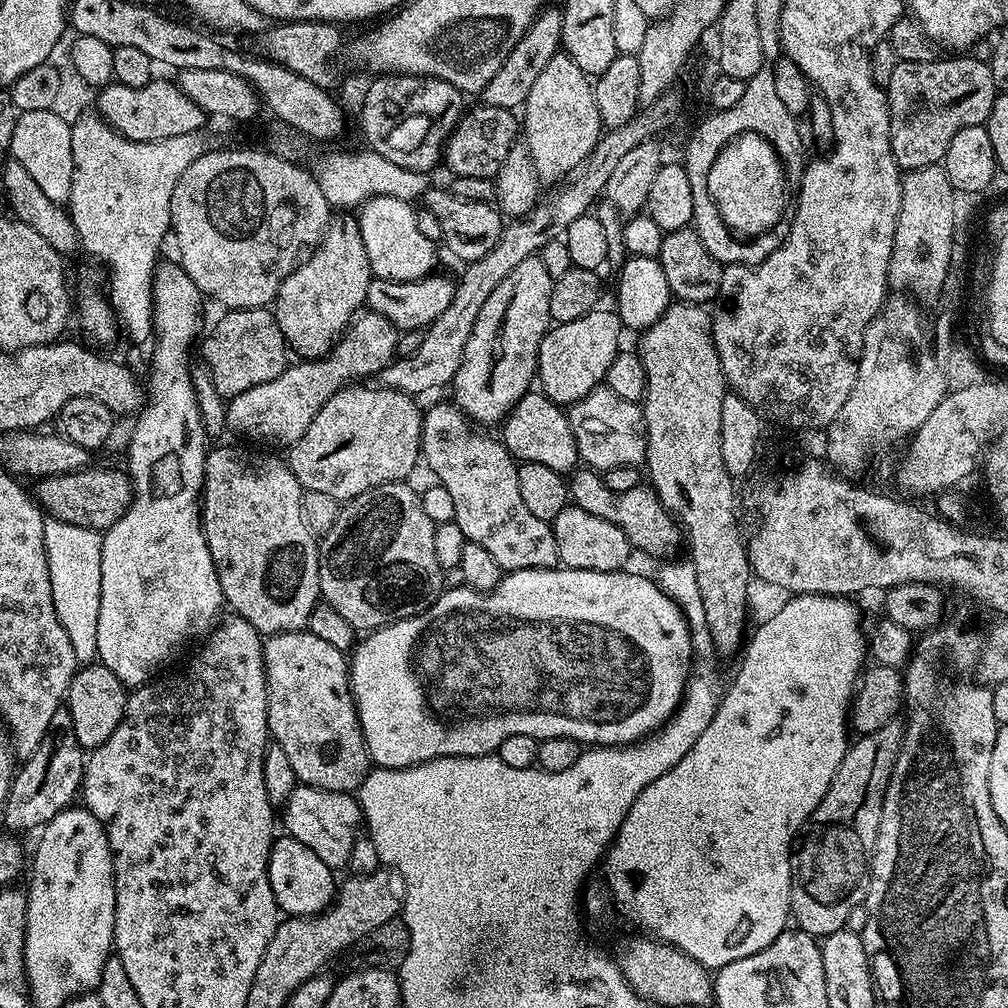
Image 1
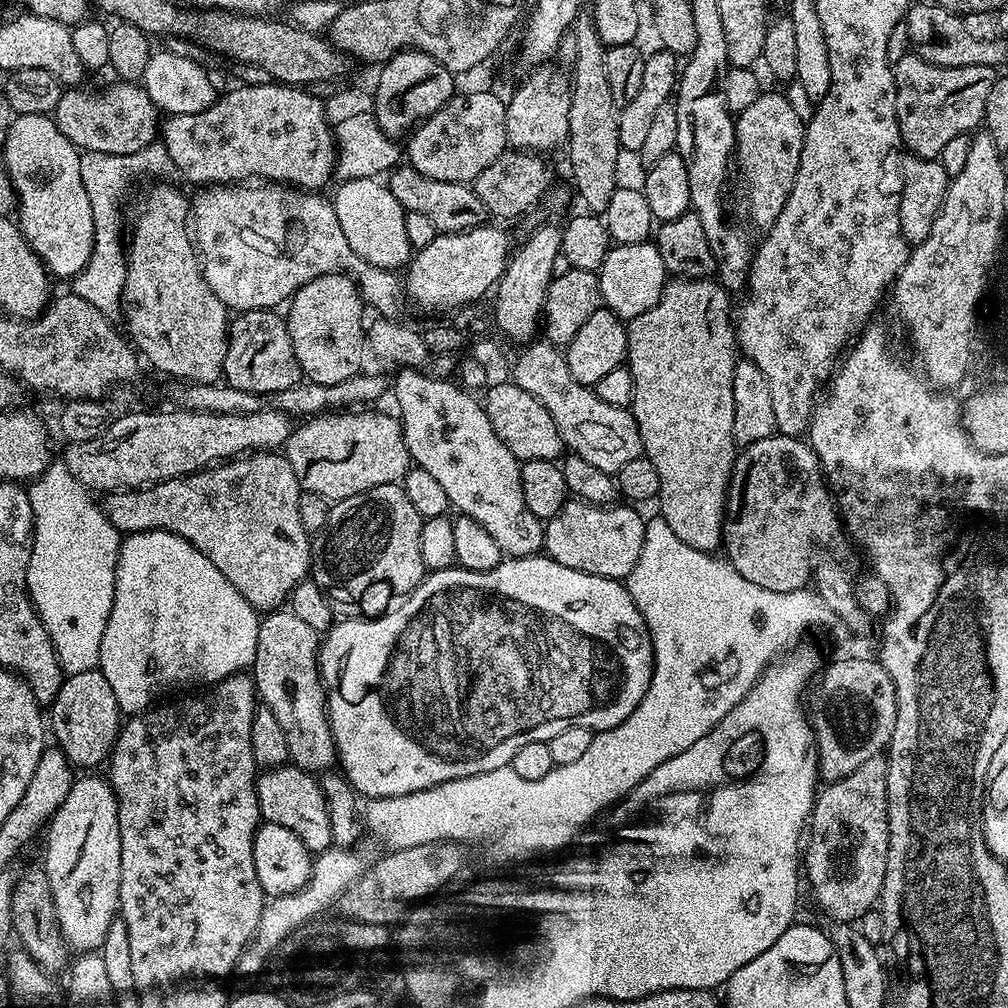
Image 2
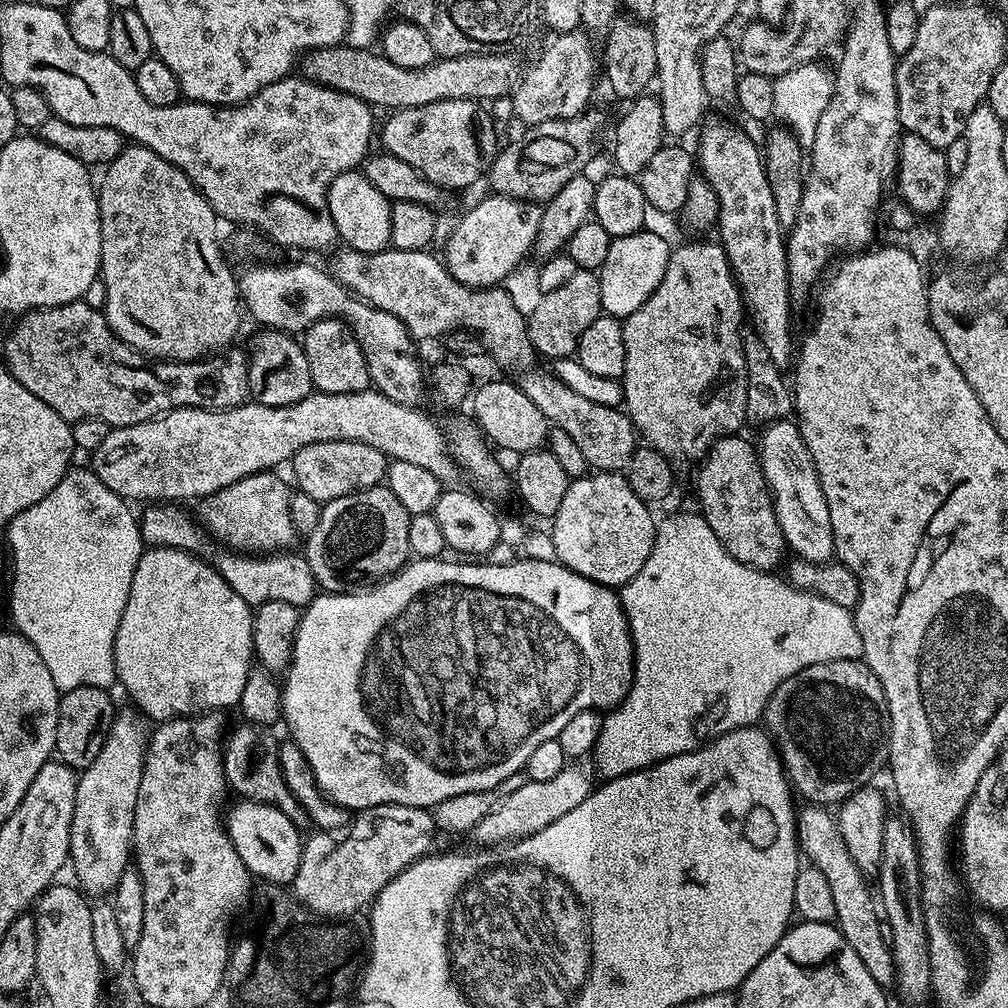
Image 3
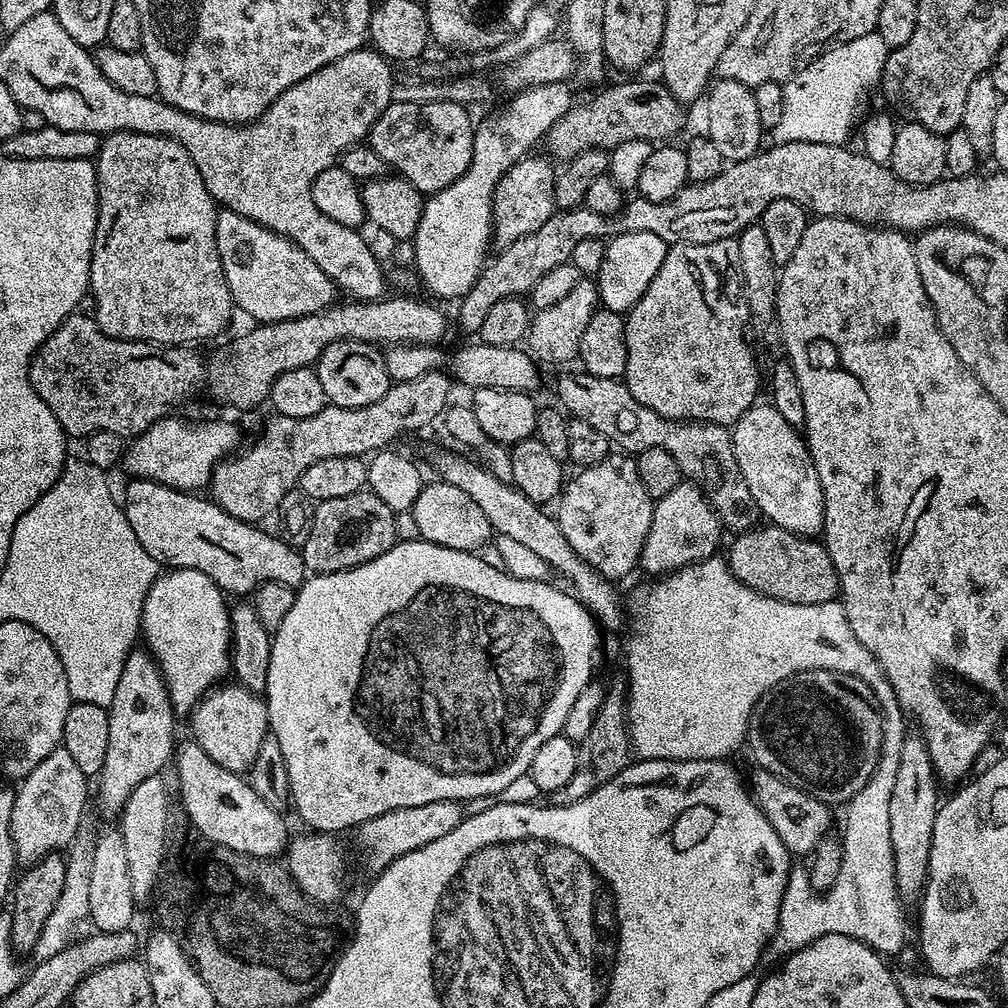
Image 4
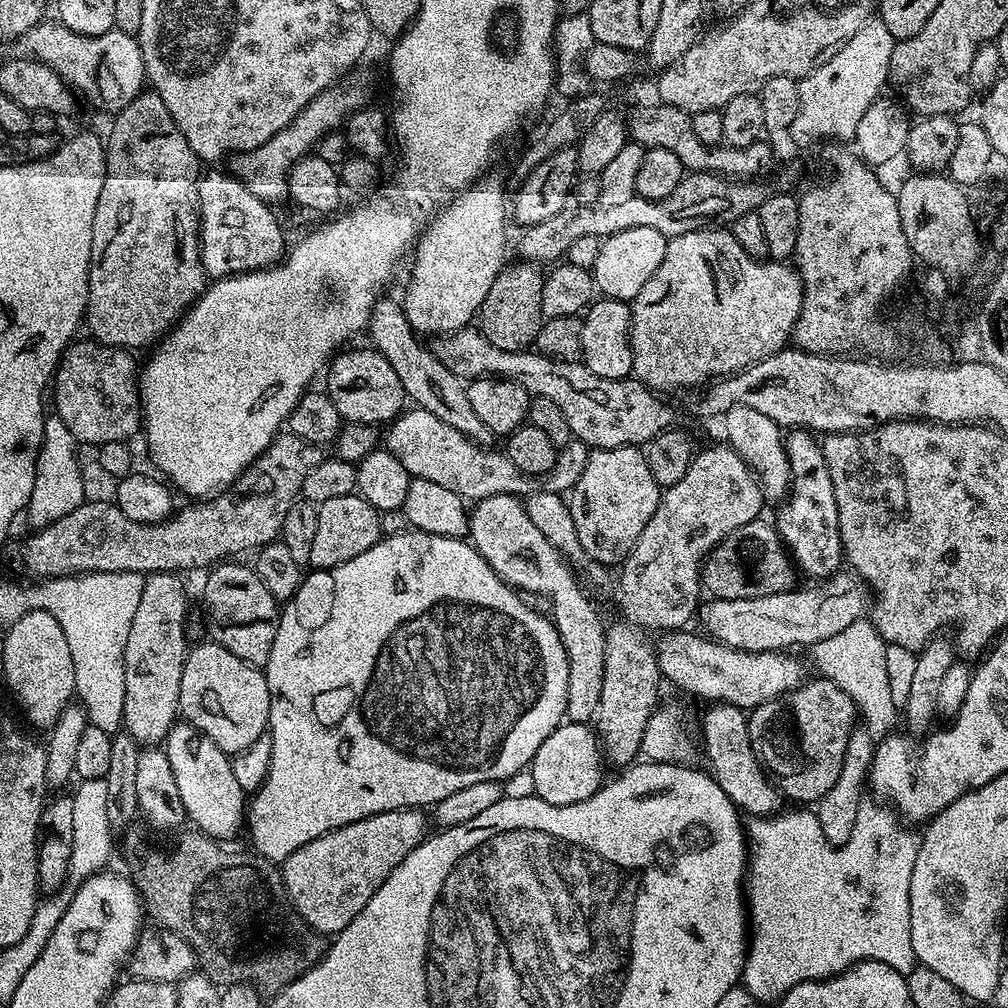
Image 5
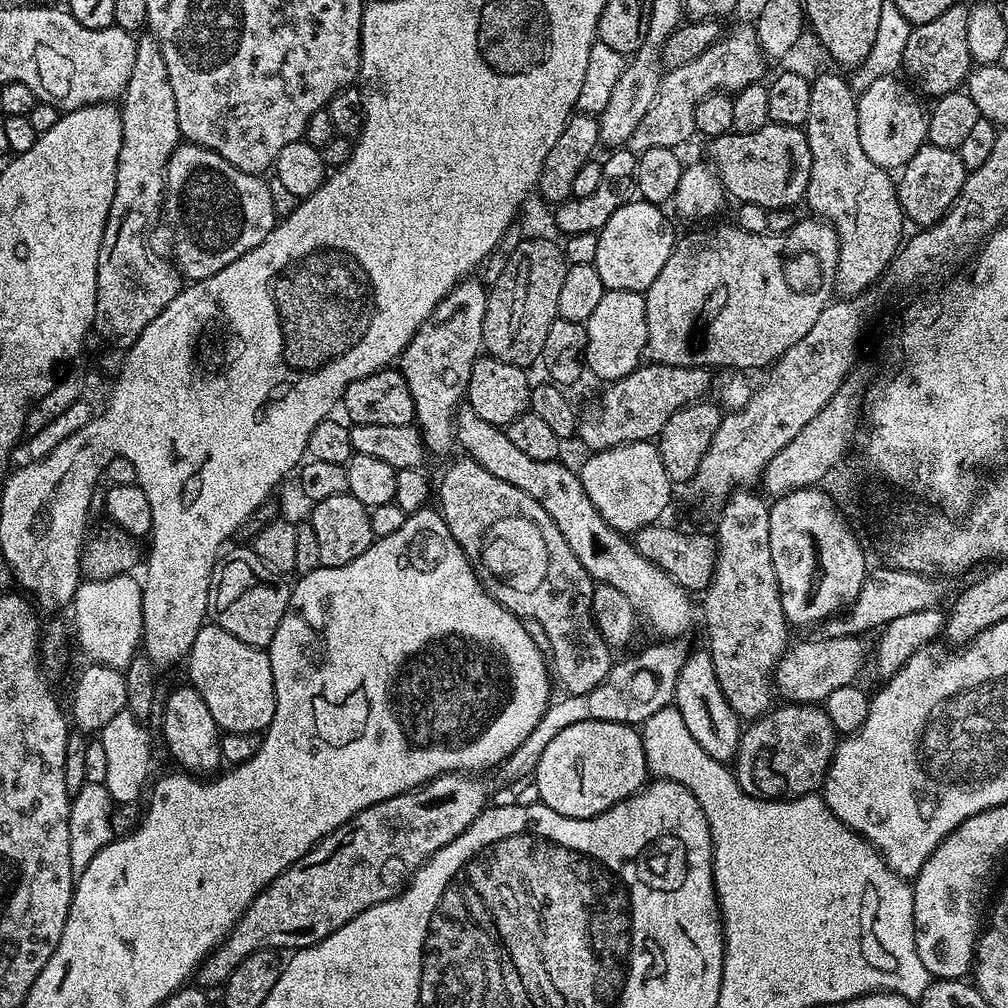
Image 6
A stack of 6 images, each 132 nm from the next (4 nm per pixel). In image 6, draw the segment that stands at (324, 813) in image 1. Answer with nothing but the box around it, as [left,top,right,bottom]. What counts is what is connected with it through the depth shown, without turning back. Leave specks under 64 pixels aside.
[186,622,276,733]

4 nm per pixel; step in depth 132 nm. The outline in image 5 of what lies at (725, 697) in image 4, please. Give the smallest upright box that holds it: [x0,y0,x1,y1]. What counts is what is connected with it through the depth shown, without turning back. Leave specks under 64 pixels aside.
[741,618,920,1004]

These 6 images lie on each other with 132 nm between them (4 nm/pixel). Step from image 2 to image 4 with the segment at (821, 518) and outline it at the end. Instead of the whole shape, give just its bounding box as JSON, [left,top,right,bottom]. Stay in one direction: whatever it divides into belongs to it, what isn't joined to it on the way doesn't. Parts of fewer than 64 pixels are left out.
[556,370,761,534]

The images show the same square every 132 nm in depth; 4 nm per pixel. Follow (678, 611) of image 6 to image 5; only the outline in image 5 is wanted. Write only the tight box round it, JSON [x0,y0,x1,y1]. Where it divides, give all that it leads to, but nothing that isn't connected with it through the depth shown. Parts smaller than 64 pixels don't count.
[370,298,493,446]

